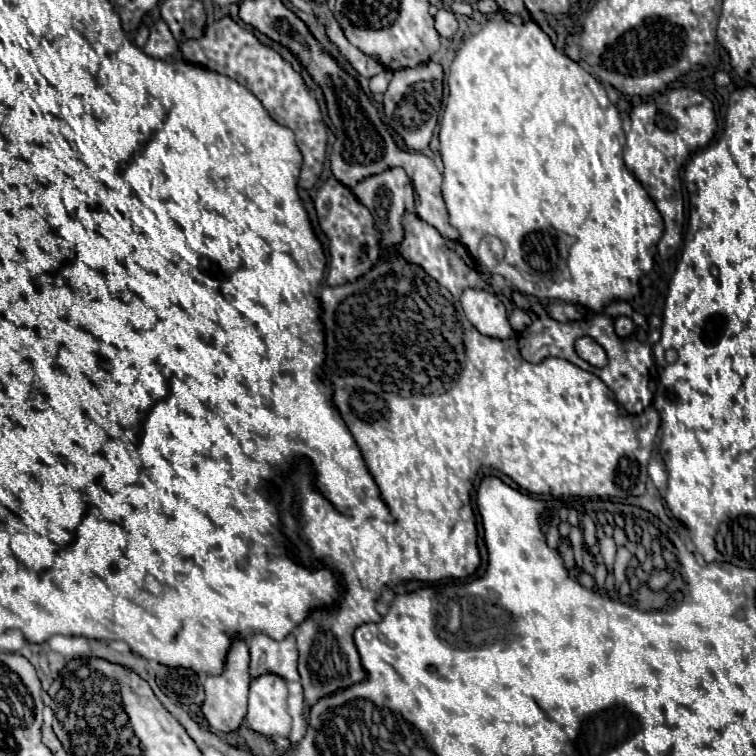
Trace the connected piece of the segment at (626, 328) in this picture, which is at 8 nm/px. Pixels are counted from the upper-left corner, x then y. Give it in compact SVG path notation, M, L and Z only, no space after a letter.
M619 316L619 318L615 318L615 328L617 328L619 336L629 336L635 332L635 323L631 318Z

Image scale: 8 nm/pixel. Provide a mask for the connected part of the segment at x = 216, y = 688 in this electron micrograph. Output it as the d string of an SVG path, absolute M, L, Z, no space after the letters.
M235 640L231 644L227 664L221 676L205 678L205 700L201 706L201 714L217 734L233 734L241 728L247 712L247 692L249 692L249 648L243 640Z

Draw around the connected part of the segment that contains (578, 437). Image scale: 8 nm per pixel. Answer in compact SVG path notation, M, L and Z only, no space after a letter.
M393 168L393 170L387 170L383 174L369 176L361 184L355 186L353 194L357 196L357 200L363 206L369 208L371 216L375 218L375 228L381 232L381 240L379 240L381 258L367 274L363 274L355 282L349 282L349 284L343 284L343 286L323 286L321 288L319 298L321 298L321 306L323 306L323 326L325 326L325 338L327 338L325 378L333 384L333 388L335 388L333 402L335 402L337 410L341 412L341 418L345 420L347 428L353 432L353 438L363 452L367 468L373 474L385 504L389 506L393 516L397 516L397 522L393 522L393 524L379 522L379 520L353 522L349 516L339 514L319 492L315 492L313 476L309 472L309 462L307 460L297 462L297 466L289 472L289 476L281 484L281 506L279 506L281 526L283 526L283 532L285 532L287 540L295 548L295 554L293 554L295 560L303 566L321 566L321 564L325 564L329 568L333 566L343 576L343 580L347 584L347 594L337 604L337 608L333 608L333 610L315 610L315 612L311 612L311 616L301 626L297 626L293 630L293 636L297 640L297 650L299 650L299 676L301 676L301 684L303 684L305 716L309 716L309 708L319 698L333 696L335 692L351 688L351 686L355 686L355 684L359 684L367 678L367 672L361 664L357 646L353 642L353 632L355 632L357 626L361 626L365 622L379 622L381 620L381 616L375 610L375 604L377 604L377 600L379 600L379 596L385 588L391 588L393 584L403 584L403 582L409 582L409 580L439 582L443 578L469 578L471 574L475 574L479 570L481 552L479 552L479 546L477 546L477 522L475 522L475 514L473 514L473 508L471 508L471 484L475 482L479 468L489 466L493 470L499 470L531 494L577 496L577 498L641 496L645 492L645 482L647 482L647 464L651 459L653 443L660 428L660 416L653 406L648 407L641 414L629 414L615 400L613 392L591 372L585 372L585 370L569 364L563 358L549 358L549 360L543 360L541 364L529 364L527 360L521 358L515 340L499 342L499 340L481 336L475 330L473 324L465 318L459 300L447 288L437 284L437 280L433 280L421 266L409 262L399 250L399 246L403 242L403 216L405 216L405 212L415 212L415 192L413 192L413 184L407 178L405 170Z

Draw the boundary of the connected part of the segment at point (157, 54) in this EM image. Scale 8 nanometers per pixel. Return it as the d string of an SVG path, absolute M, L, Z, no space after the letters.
M157 20L151 28L149 40L143 46L143 52L153 56L153 58L169 58L171 54L177 52L177 42L173 38L173 34L169 32L167 24L163 20Z

